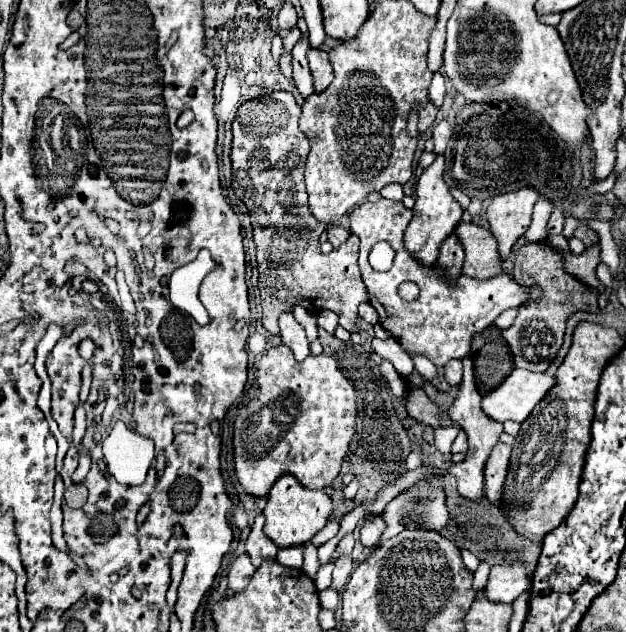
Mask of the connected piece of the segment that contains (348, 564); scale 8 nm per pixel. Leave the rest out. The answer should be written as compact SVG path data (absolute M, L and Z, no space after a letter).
M350 555L340 557L332 573L332 588L336 588L338 592L344 590L346 582L350 578L353 571L353 560Z

